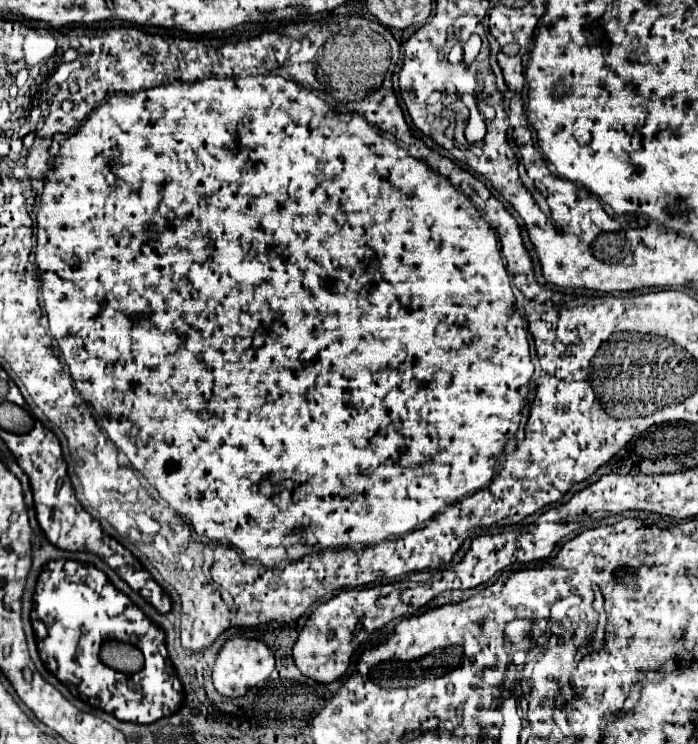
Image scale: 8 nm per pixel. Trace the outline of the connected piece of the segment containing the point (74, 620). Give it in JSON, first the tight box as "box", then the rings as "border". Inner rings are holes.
{"box":[31,560,185,724],"border":[[[73,560],[49,562],[43,568],[39,582],[35,586],[31,622],[33,622],[37,648],[39,648],[43,664],[75,696],[85,696],[91,706],[97,706],[97,708],[113,714],[117,720],[137,722],[137,724],[153,724],[165,716],[175,714],[183,706],[183,702],[185,702],[183,684],[175,672],[175,666],[169,660],[163,628],[159,624],[155,624],[153,620],[149,620],[125,594],[115,590],[115,586],[109,582],[109,578],[95,566],[73,562]],[[107,640],[133,642],[135,646],[139,646],[139,650],[153,650],[153,654],[151,656],[145,654],[145,668],[141,672],[123,674],[123,672],[111,670],[99,658],[99,650],[101,650],[103,642],[107,642]]]}

